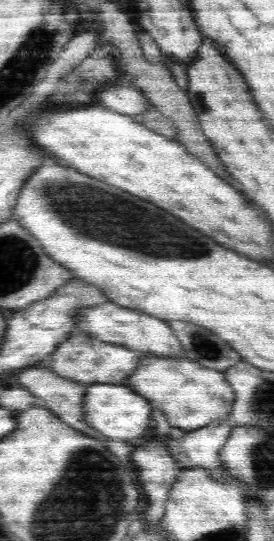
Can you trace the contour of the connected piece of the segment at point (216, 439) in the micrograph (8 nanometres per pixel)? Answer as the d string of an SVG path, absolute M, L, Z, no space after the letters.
M218 423L198 430L184 432L184 435L178 440L184 455L194 463L194 465L208 468L214 476L221 472L219 461L217 461L217 451L228 438L229 431L234 425Z

